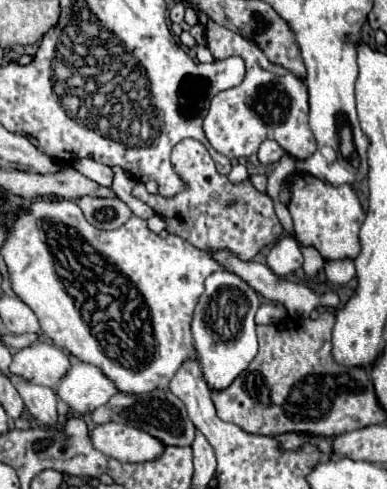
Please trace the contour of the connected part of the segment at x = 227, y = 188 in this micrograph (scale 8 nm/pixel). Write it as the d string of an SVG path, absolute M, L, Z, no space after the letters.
M191 138L179 142L173 148L171 158L175 172L185 182L189 182L189 188L185 188L173 198L163 198L159 194L150 194L145 190L143 182L137 182L131 192L167 222L169 234L177 234L201 250L229 248L239 254L241 260L253 260L253 256L261 248L275 244L283 236L283 226L275 214L273 200L269 198L269 194L259 192L249 180L233 184L227 176L221 176L215 170L213 158L201 142L195 142Z

